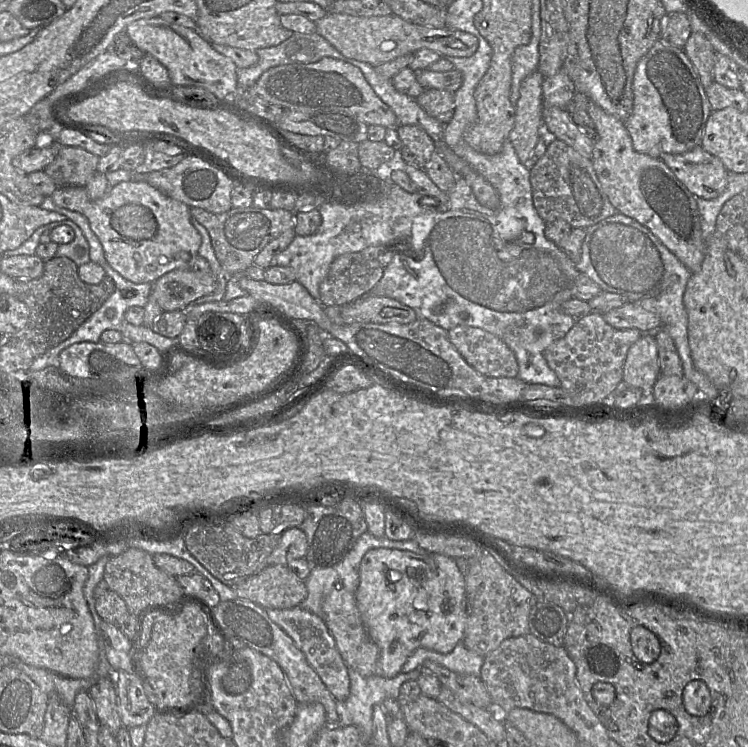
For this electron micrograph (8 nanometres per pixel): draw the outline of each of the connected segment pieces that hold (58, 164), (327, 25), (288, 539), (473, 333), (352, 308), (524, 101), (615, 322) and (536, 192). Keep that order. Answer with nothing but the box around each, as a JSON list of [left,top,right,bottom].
[[45,146,99,187],[316,13,478,67],[268,528,307,565],[448,326,518,377],[324,295,417,325],[508,70,543,164],[602,303,662,333],[530,138,618,229]]

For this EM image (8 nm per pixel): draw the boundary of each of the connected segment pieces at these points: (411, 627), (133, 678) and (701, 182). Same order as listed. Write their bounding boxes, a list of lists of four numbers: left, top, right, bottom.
[[355,548,466,678],[116,673,158,729],[660,145,728,199]]

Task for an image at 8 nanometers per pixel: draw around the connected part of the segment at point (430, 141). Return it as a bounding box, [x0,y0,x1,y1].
[396,125,436,169]

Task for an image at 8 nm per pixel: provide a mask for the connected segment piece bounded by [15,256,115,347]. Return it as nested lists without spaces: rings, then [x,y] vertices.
[[[54,256],[44,261],[44,272],[39,278],[16,280],[15,297],[30,310],[23,337],[36,344],[55,347],[70,337],[114,292],[115,283],[111,277],[106,275],[99,284],[88,284],[80,279],[78,268],[68,257]]]

